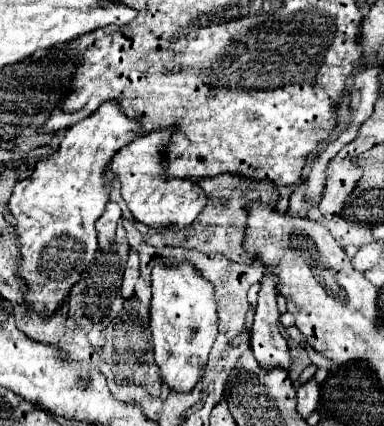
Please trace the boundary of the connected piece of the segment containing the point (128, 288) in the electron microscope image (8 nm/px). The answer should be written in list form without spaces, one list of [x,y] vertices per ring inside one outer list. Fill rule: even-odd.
[[[131,252],[129,260],[127,260],[127,266],[125,266],[125,272],[123,272],[123,286],[121,286],[123,298],[133,296],[137,278],[139,278],[139,256],[137,256],[137,252]]]

